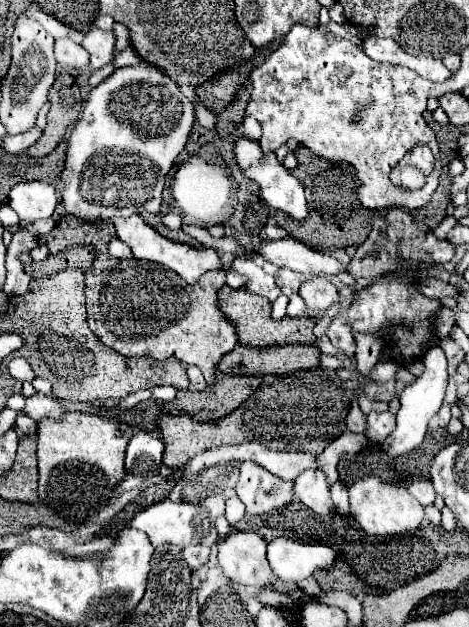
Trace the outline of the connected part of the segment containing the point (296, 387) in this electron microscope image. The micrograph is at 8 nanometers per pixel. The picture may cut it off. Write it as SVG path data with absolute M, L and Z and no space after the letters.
M325 369L313 371L295 371L295 375L265 375L259 379L259 387L227 415L209 421L193 421L189 415L171 415L161 411L159 417L159 435L165 441L163 463L171 469L181 469L191 457L203 453L217 445L239 445L245 441L257 441L265 447L285 449L295 447L297 451L311 451L319 455L331 439L337 439L345 431L345 417L349 405L363 389L343 389L341 379L335 371L329 373L331 379L325 379Z

